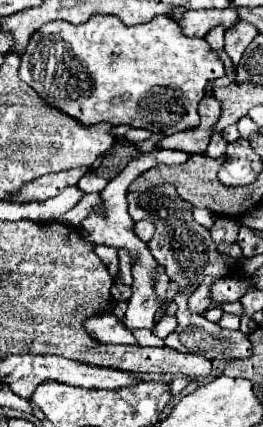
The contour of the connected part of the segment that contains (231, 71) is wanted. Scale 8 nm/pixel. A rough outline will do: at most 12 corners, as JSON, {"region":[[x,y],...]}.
{"region":[[226,52],[219,57],[223,61],[226,75],[212,82],[212,89],[229,85],[236,77],[236,69]]}

